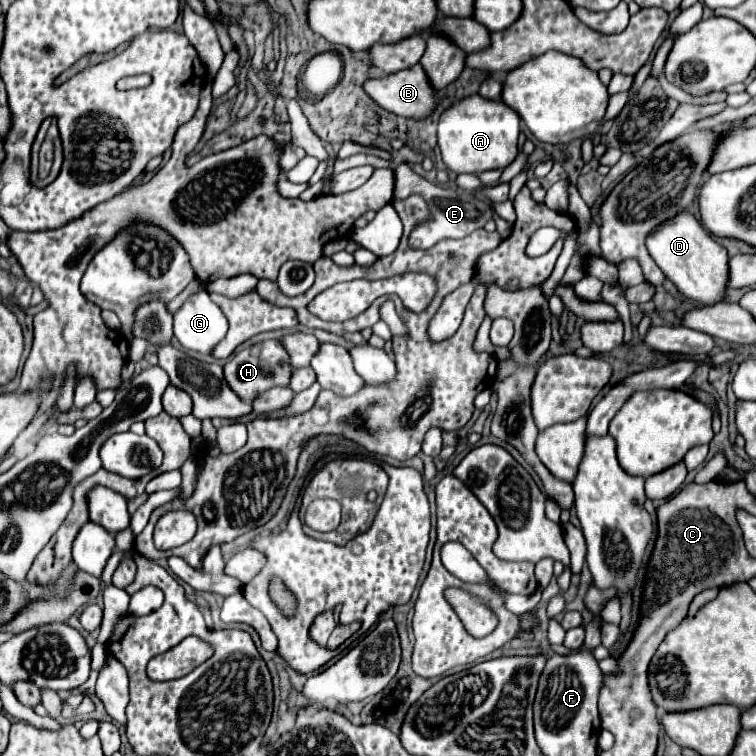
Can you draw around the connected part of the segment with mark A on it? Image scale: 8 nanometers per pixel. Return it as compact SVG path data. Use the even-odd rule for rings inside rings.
M469 95L455 101L441 113L439 119L439 149L443 163L453 173L483 173L491 169L505 169L517 157L519 115L503 101L489 101L481 95Z

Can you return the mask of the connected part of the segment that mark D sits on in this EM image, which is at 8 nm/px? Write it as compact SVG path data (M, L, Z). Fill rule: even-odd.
M681 211L677 217L657 225L645 239L647 251L659 269L677 285L679 293L699 301L701 305L715 305L725 295L725 281L729 275L727 251L705 231L691 211Z

